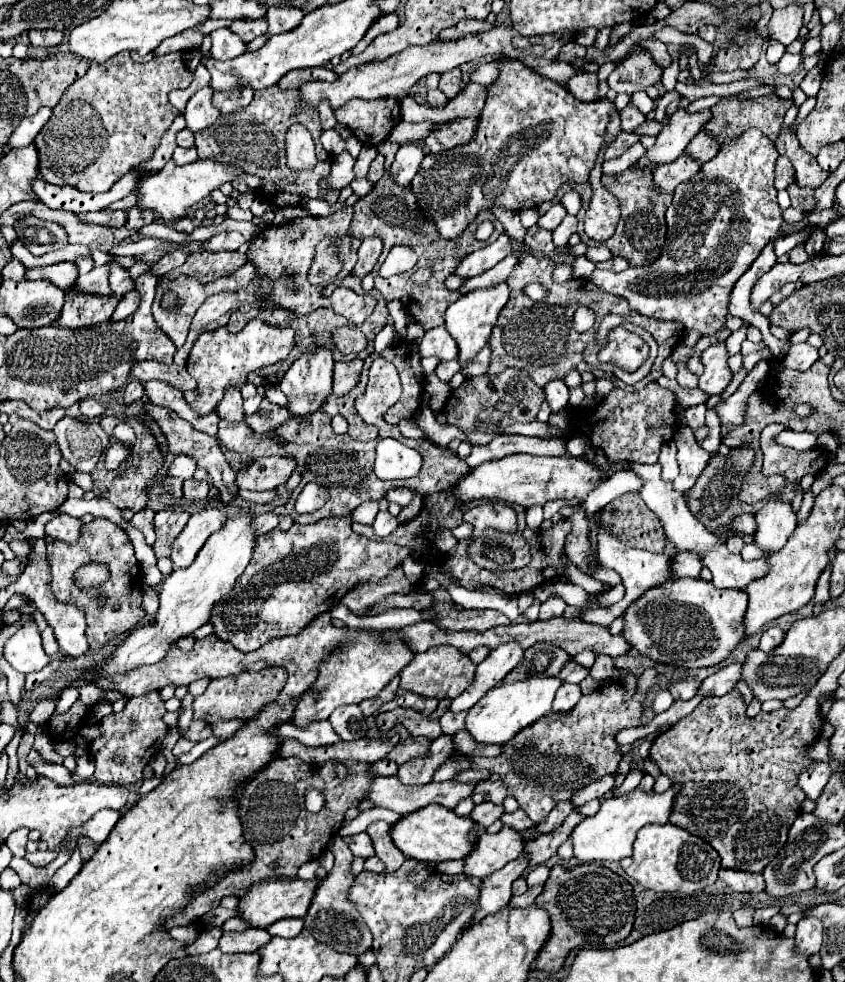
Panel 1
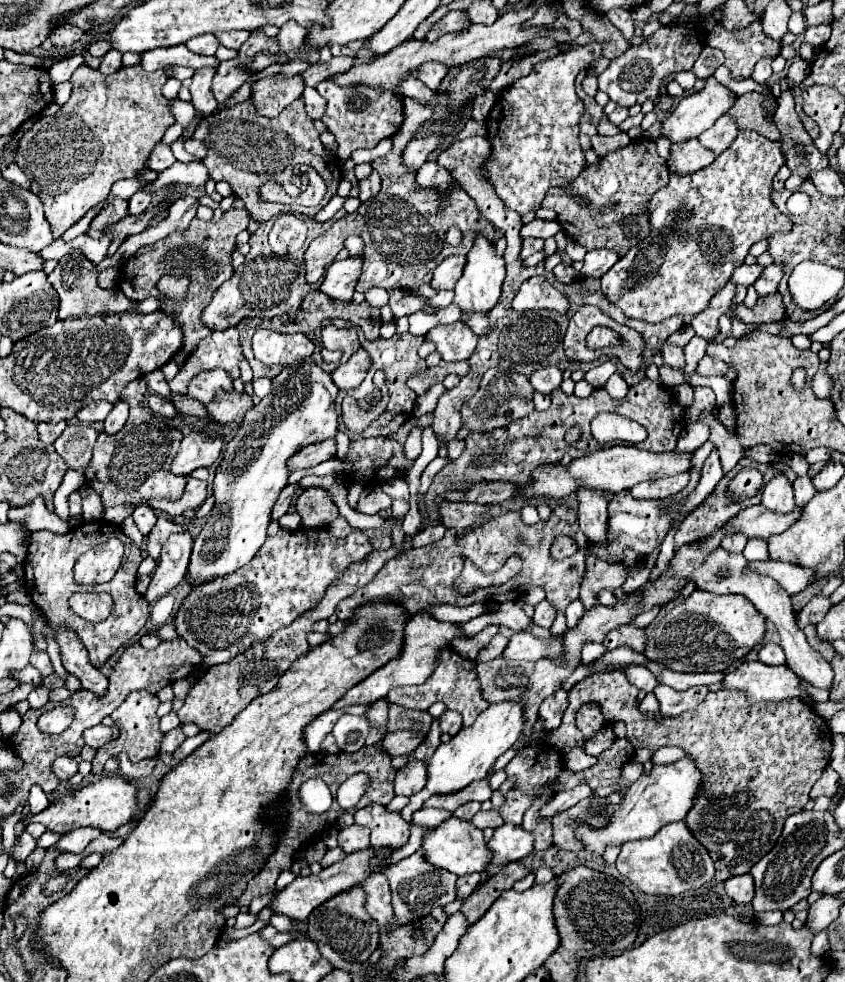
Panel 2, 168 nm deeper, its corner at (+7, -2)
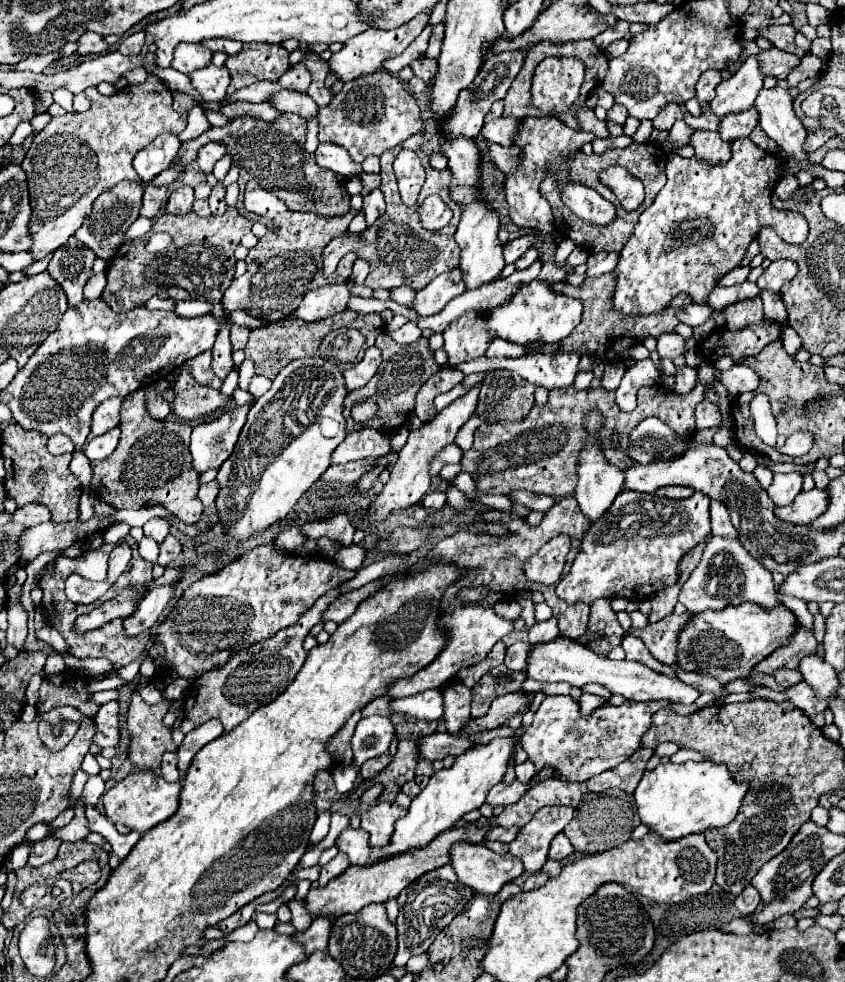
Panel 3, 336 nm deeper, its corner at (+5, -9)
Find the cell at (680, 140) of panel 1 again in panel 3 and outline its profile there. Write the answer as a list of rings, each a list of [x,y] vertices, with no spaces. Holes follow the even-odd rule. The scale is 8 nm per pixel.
[[[750,55],[740,69],[716,89],[716,97],[712,101],[714,113],[722,119],[728,113],[750,109],[762,89],[762,81],[764,73],[760,71],[760,59],[758,55]]]

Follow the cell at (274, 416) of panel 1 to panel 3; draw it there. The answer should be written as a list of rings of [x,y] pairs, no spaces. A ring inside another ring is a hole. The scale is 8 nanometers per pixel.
[[[184,371],[174,385],[174,413],[180,419],[198,421],[228,401],[230,397],[224,397],[220,391],[196,383],[188,371]]]

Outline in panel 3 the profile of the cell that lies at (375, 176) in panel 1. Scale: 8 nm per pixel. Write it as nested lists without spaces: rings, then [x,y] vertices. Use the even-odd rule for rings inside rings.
[[[374,189],[370,195],[364,197],[364,207],[362,213],[366,217],[366,225],[370,227],[380,215],[384,215],[386,211],[386,203],[384,203],[384,195],[380,189]]]

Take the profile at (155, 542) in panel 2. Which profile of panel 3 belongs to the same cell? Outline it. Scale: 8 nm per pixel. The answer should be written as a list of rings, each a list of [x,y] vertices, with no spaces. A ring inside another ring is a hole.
[[[168,535],[166,541],[160,545],[160,557],[158,557],[158,563],[162,567],[166,567],[172,559],[176,559],[178,555],[182,553],[182,545],[180,541],[174,537],[174,535]]]

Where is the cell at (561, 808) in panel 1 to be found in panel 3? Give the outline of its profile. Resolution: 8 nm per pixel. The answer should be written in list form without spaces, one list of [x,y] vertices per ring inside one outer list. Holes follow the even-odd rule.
[[[612,789],[612,793],[592,793],[592,797],[582,799],[580,805],[574,809],[572,821],[566,825],[564,835],[570,839],[576,851],[580,853],[598,853],[612,849],[624,841],[630,839],[632,831],[640,825],[638,817],[638,807],[634,803],[634,797],[620,791]]]

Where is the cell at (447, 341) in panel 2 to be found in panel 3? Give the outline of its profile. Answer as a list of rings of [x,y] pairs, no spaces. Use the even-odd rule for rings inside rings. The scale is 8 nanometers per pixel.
[[[544,261],[538,277],[528,285],[522,285],[504,305],[490,309],[488,315],[478,311],[468,311],[456,321],[452,321],[444,329],[444,349],[448,351],[448,363],[458,365],[462,361],[482,357],[492,339],[504,339],[520,345],[532,341],[556,343],[566,339],[572,333],[572,329],[580,323],[584,307],[578,299],[556,293],[552,289],[554,283],[556,283],[556,263]]]

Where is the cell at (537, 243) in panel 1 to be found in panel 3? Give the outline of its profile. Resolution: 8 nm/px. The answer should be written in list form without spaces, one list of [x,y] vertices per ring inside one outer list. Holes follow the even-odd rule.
[[[528,247],[528,249],[526,249],[526,253],[524,253],[522,257],[518,257],[518,259],[516,259],[514,267],[516,267],[516,269],[528,269],[536,259],[538,259],[538,251],[536,251],[534,247]]]

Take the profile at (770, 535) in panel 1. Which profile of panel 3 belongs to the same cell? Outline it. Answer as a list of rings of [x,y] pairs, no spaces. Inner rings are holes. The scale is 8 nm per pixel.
[[[786,473],[786,475],[774,475],[774,481],[768,487],[770,499],[784,507],[792,503],[792,499],[802,491],[802,473]]]

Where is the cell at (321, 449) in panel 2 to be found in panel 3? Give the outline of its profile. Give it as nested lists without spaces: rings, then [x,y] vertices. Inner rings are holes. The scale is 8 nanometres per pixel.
[[[362,427],[358,431],[352,431],[344,443],[334,451],[332,465],[338,463],[350,463],[372,455],[386,455],[390,451],[390,437],[382,431],[376,431],[372,427]]]

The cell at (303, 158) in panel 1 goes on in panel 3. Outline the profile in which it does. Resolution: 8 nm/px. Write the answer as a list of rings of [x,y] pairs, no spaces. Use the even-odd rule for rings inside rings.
[[[248,181],[244,191],[244,207],[246,211],[254,215],[262,215],[270,221],[276,222],[278,233],[266,233],[258,239],[258,245],[250,249],[246,257],[246,273],[232,281],[228,291],[224,291],[222,307],[224,313],[230,315],[236,309],[248,309],[248,313],[256,315],[258,319],[268,321],[280,321],[288,317],[302,301],[302,297],[318,287],[324,285],[336,285],[336,283],[348,283],[352,265],[358,259],[358,255],[352,251],[345,255],[338,263],[338,269],[332,273],[332,277],[326,277],[322,273],[322,251],[324,247],[336,237],[342,235],[354,215],[358,211],[350,211],[344,217],[316,217],[314,213],[291,212],[276,195],[262,189],[256,181]]]

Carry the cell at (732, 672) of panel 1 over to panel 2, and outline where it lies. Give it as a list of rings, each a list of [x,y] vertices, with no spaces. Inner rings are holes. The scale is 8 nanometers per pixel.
[[[758,660],[742,662],[738,668],[728,670],[722,686],[742,692],[748,704],[756,704],[760,700],[780,702],[790,698],[800,698],[804,702],[810,700],[810,696],[800,690],[800,680],[788,666],[768,666]]]

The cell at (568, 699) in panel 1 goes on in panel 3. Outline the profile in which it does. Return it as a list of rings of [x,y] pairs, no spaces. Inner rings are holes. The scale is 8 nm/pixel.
[[[548,695],[534,713],[534,721],[524,733],[520,745],[534,763],[536,773],[542,769],[552,769],[552,777],[580,783],[616,767],[634,751],[638,751],[642,735],[652,725],[652,715],[668,705],[668,701],[624,701],[620,707],[604,703],[590,715],[582,715],[580,703],[570,695]]]

